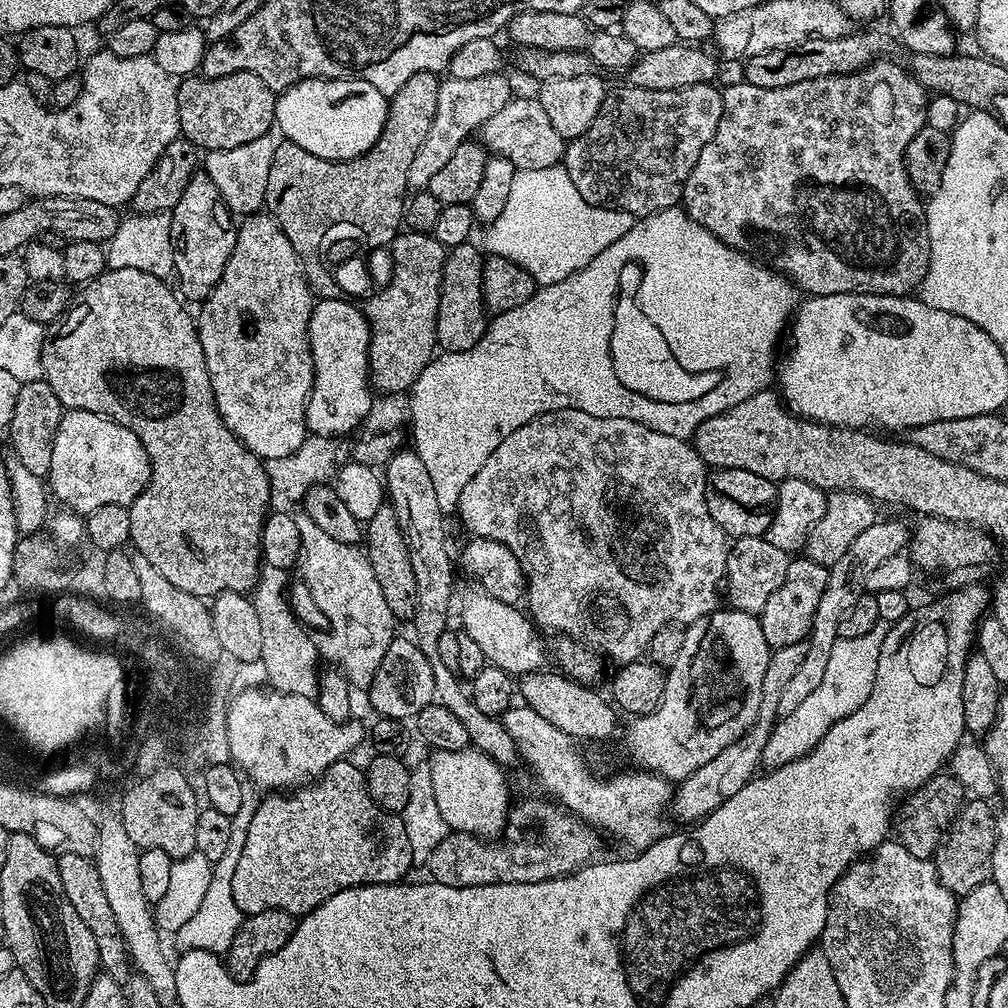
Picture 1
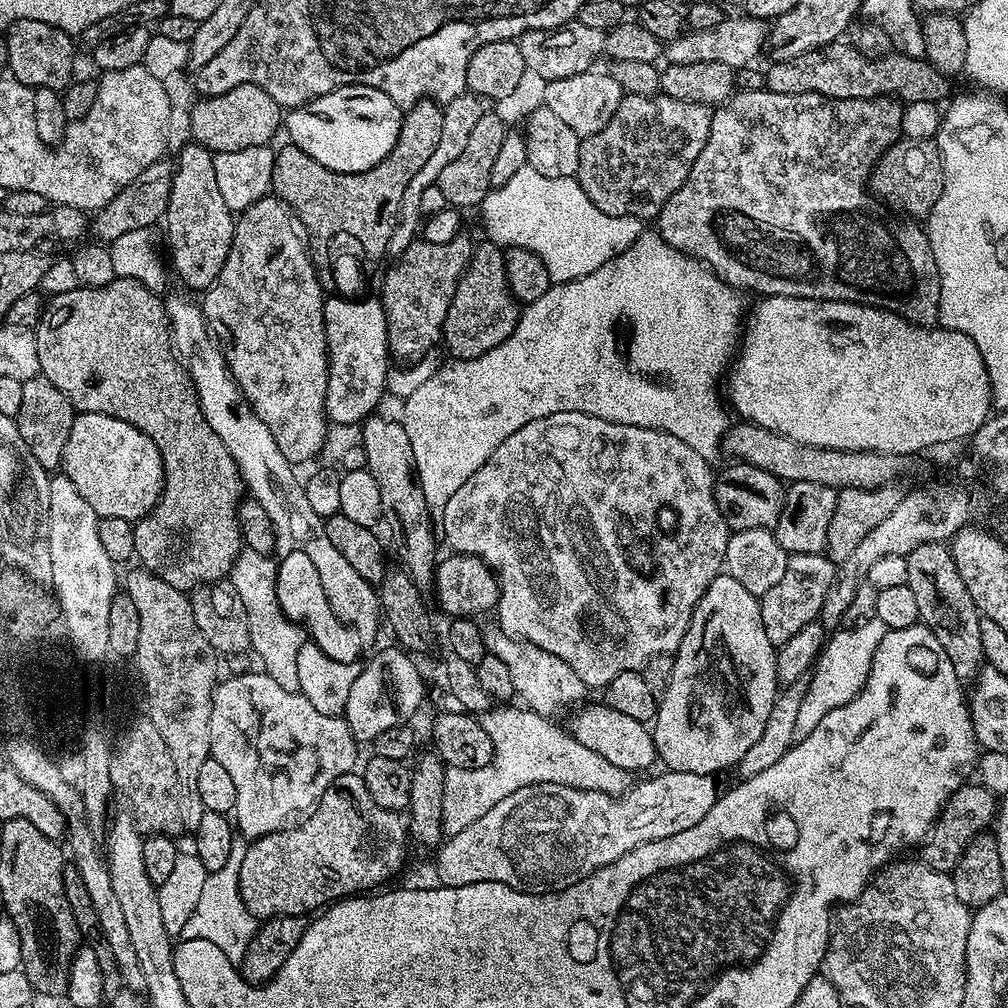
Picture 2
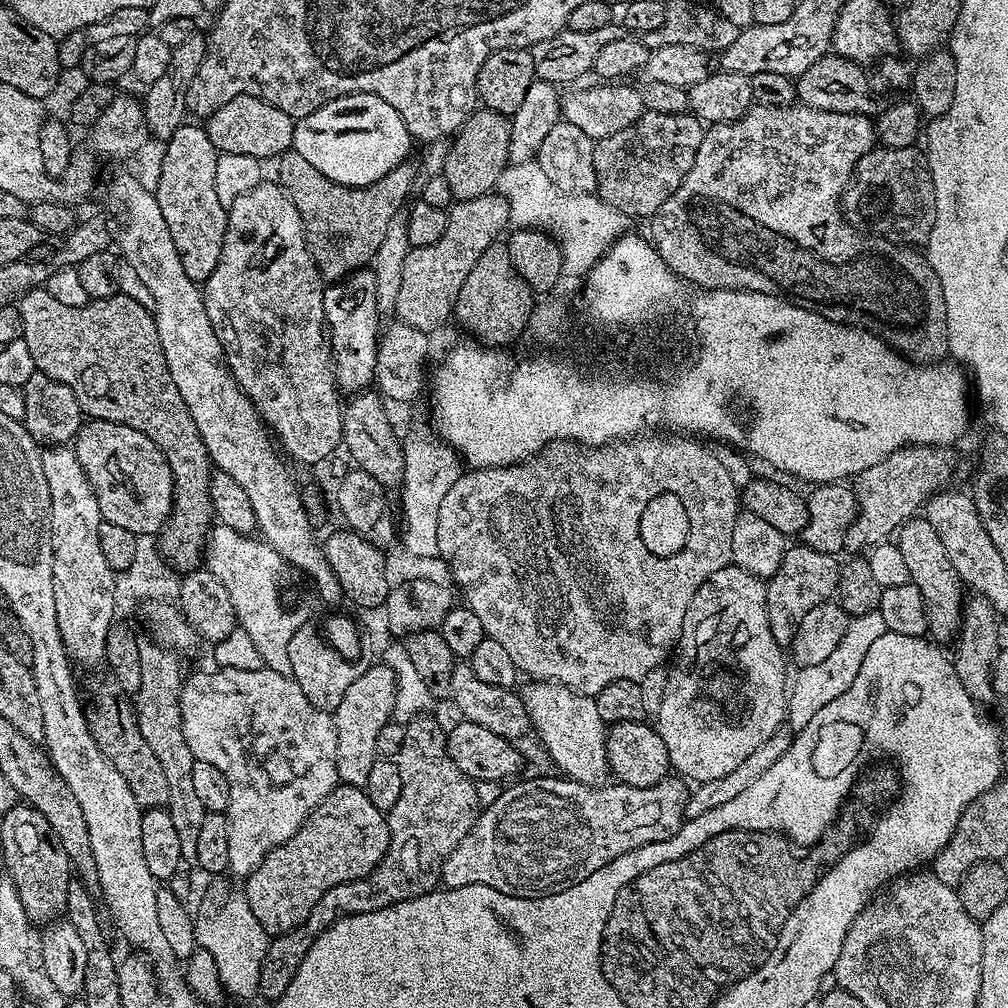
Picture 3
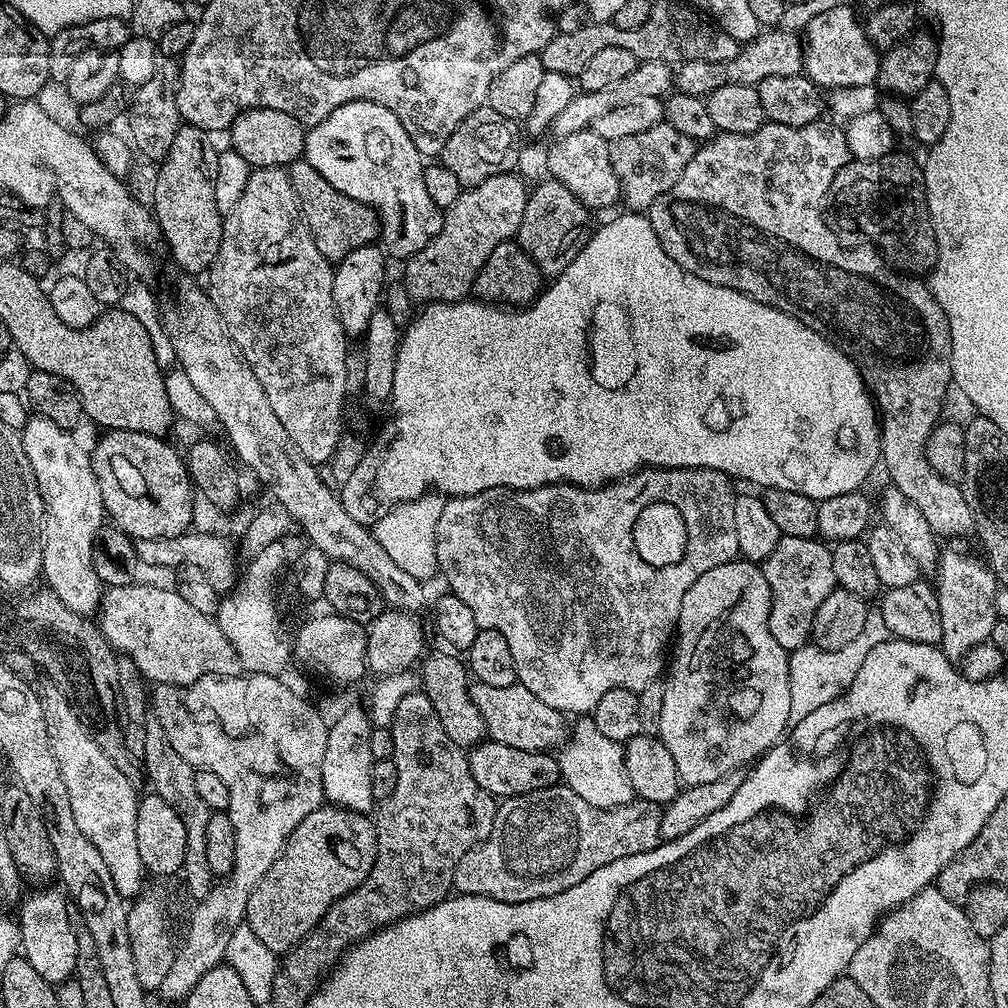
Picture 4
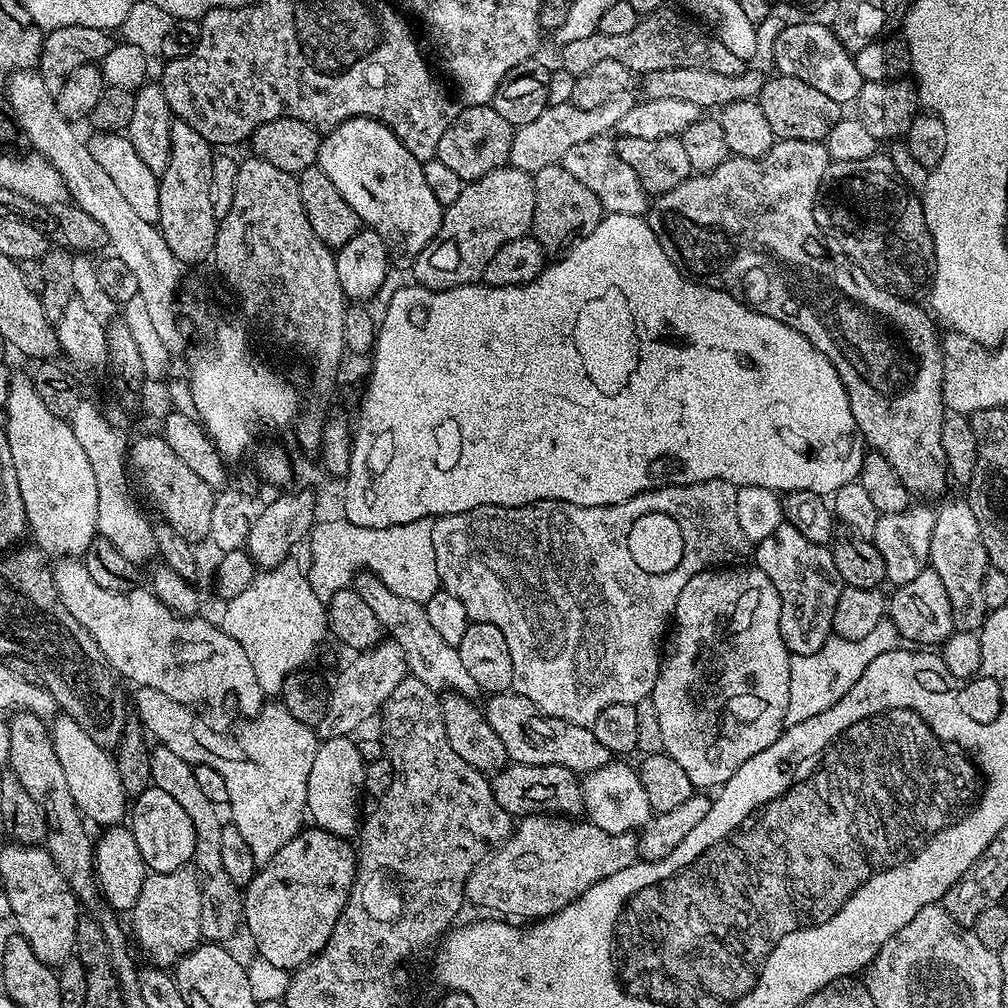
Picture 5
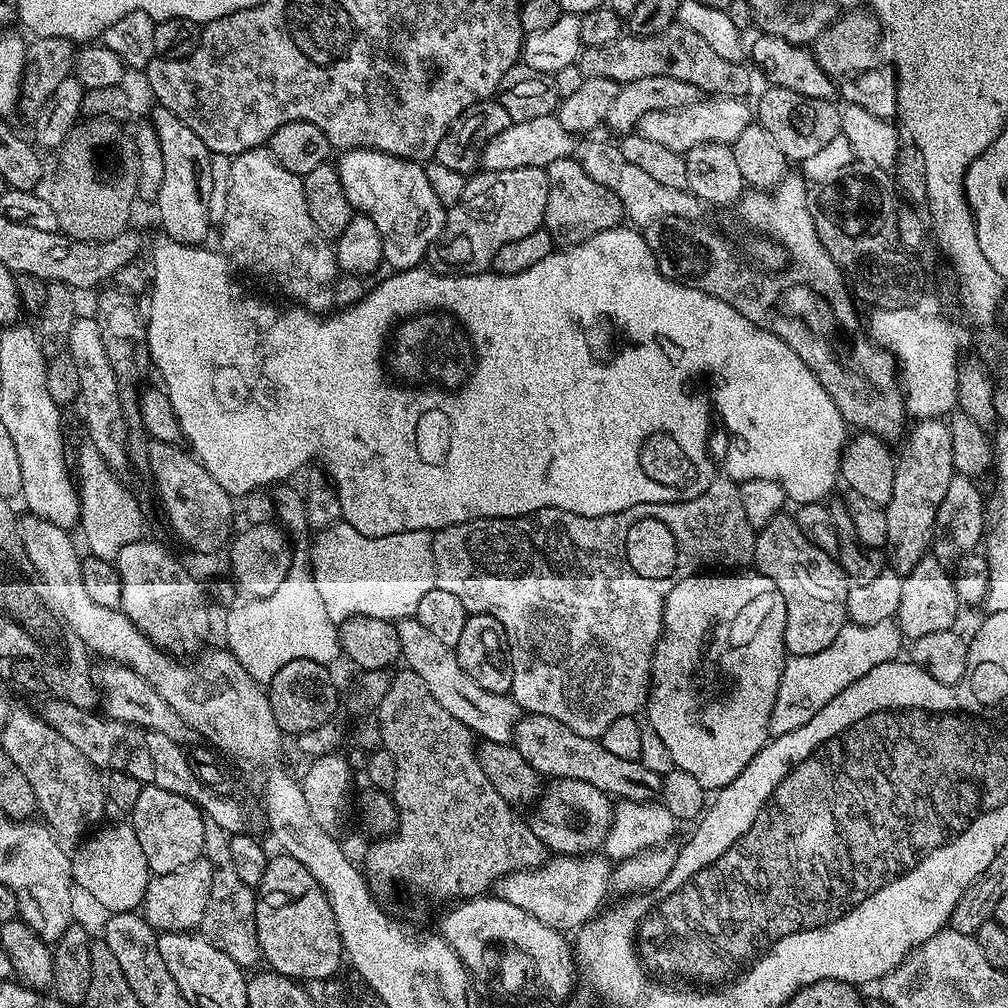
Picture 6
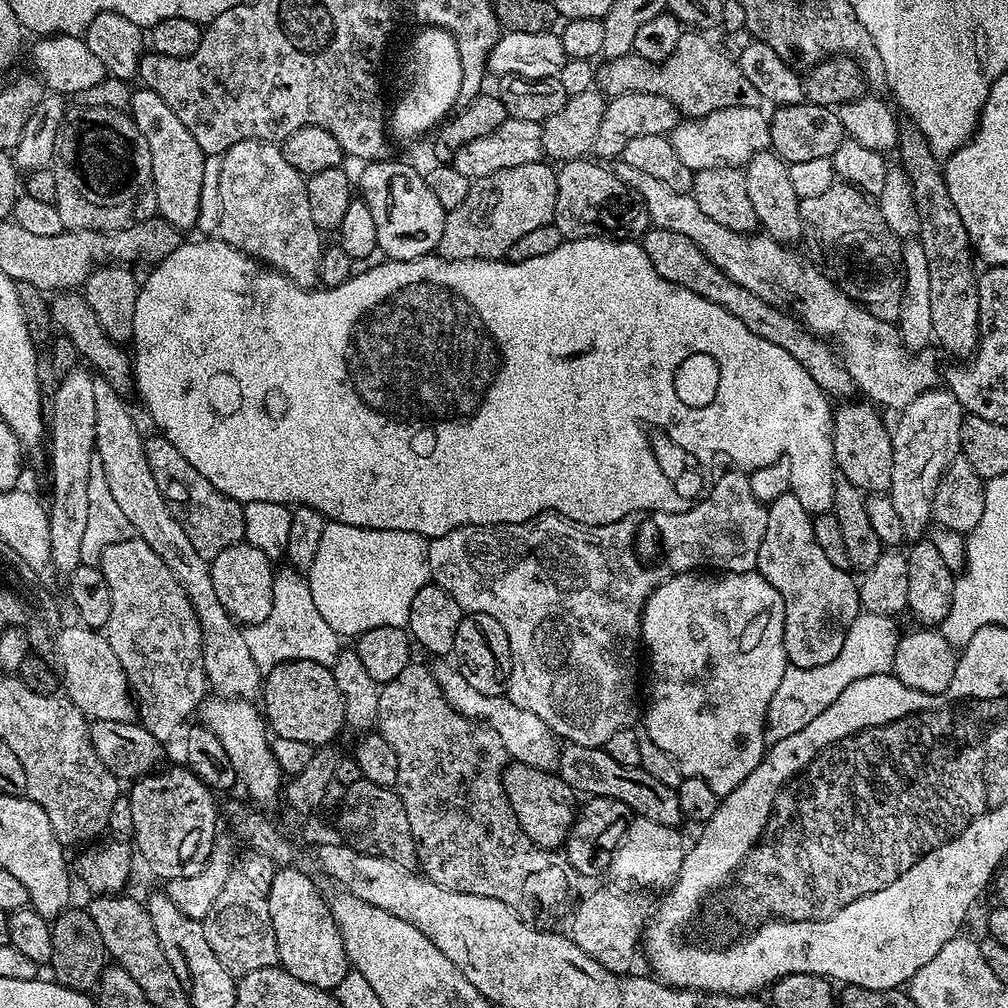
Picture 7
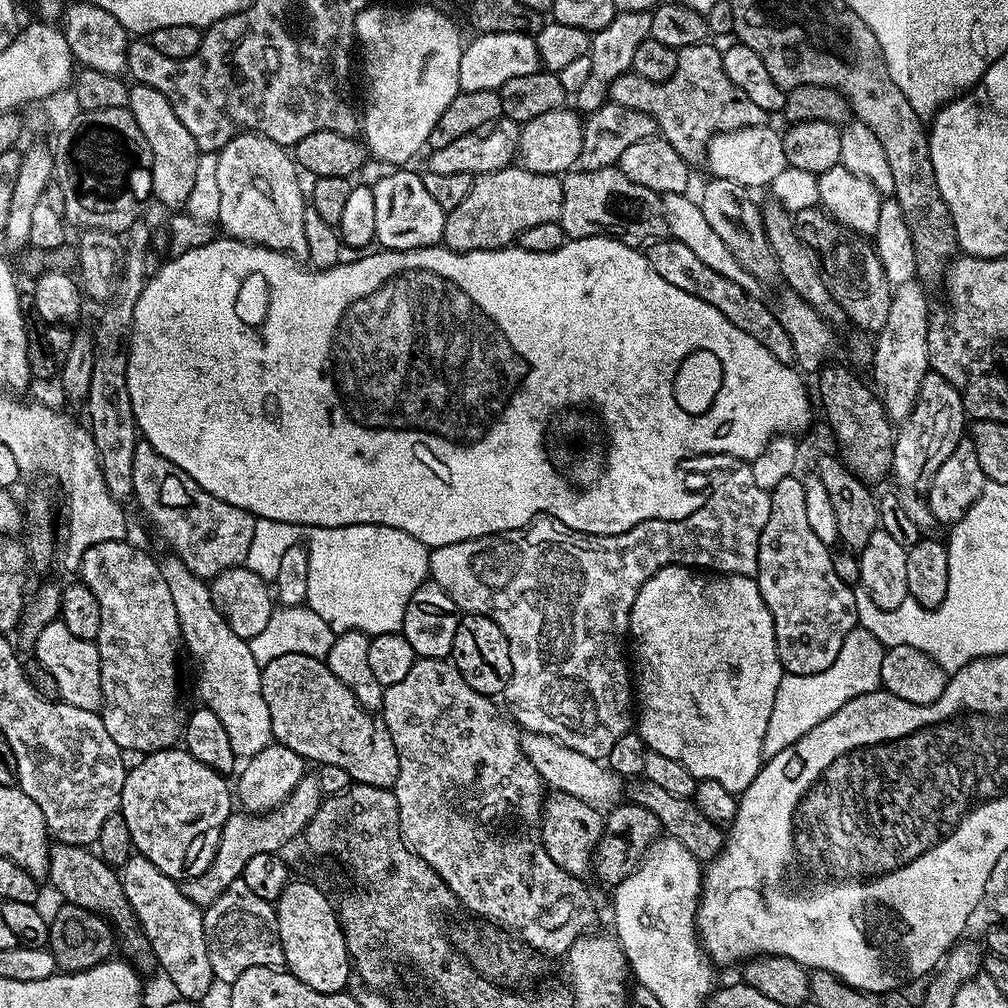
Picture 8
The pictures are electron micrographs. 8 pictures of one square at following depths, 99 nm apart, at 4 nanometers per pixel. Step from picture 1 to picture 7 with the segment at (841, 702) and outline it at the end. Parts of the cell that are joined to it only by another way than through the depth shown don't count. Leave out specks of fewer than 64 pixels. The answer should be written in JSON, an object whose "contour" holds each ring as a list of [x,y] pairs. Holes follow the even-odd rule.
{"contour":[[[861,611],[854,622],[850,622],[850,630],[846,630],[846,642],[842,642],[842,650],[826,666],[813,668],[788,667],[782,674],[782,682],[778,690],[774,690],[774,698],[770,698],[768,714],[764,722],[764,743],[771,746],[782,742],[782,738],[790,738],[790,734],[798,734],[802,726],[814,722],[830,702],[835,702],[838,694],[858,682],[858,678],[870,678],[874,674],[889,674],[894,662],[894,650],[898,650],[901,629],[896,629],[897,621],[890,616],[870,614]]]}

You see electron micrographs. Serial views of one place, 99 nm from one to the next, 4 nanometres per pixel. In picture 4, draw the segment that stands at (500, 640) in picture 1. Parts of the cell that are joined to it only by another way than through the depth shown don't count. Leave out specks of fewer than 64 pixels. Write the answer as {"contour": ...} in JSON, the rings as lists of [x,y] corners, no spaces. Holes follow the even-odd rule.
{"contour":[[[580,718],[575,725],[570,728],[570,735],[566,743],[559,749],[558,759],[560,761],[560,779],[578,798],[583,798],[590,802],[590,806],[595,808],[621,808],[624,804],[632,803],[634,793],[631,786],[628,785],[626,778],[626,766],[624,765],[624,744],[618,741],[606,738],[595,726],[594,721],[590,718]]]}

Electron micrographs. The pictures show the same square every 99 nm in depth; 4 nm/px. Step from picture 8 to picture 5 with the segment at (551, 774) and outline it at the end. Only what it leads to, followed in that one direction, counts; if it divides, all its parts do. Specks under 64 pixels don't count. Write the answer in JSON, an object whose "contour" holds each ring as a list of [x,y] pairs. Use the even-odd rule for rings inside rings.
{"contour":[[[368,574],[365,577],[364,585],[359,585],[359,594],[362,598],[366,598],[366,602],[370,602],[370,610],[374,610],[381,629],[395,644],[402,646],[410,675],[426,682],[426,686],[430,686],[437,694],[451,690],[462,696],[475,697],[478,689],[474,678],[470,678],[470,673],[466,671],[466,666],[462,666],[459,647],[445,642],[434,631],[434,626],[430,626],[430,618],[426,618],[423,604],[394,594],[374,575]]]}

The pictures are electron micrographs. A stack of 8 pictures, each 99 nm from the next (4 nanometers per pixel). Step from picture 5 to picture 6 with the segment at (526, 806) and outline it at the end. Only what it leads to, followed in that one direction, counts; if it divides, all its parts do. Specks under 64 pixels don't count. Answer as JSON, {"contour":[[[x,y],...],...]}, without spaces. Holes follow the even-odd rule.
{"contour":[[[574,778],[552,780],[549,785],[543,789],[542,799],[534,808],[536,813],[530,817],[534,834],[545,849],[573,858],[587,858],[599,853],[606,842],[606,834],[610,834],[613,797],[598,790],[598,786],[590,786],[590,782],[578,782]]]}

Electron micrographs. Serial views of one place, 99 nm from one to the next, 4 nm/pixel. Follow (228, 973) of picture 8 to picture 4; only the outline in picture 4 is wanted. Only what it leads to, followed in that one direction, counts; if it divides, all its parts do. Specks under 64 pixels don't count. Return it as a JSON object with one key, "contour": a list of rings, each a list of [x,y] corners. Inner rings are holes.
{"contour":[[[155,718],[149,719],[146,726],[146,750],[142,757],[142,772],[146,780],[148,776],[149,782],[152,783],[151,791],[155,795],[166,798],[166,802],[174,806],[178,818],[182,818],[182,826],[186,828],[186,858],[182,869],[184,888],[193,896],[193,901],[205,900],[214,883],[206,850],[206,826],[210,822],[212,813],[209,812],[206,802],[198,798],[198,790],[194,786],[197,769],[191,768],[182,758],[182,754],[178,754],[178,750],[170,746],[170,742],[164,737],[159,720]]]}

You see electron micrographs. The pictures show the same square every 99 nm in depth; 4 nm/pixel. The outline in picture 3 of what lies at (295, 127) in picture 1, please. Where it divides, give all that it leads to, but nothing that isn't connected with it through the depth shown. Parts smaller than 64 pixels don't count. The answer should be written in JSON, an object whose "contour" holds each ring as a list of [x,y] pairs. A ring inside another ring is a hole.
{"contour":[[[350,94],[326,102],[318,110],[314,110],[314,114],[299,117],[296,120],[291,151],[302,154],[302,158],[306,158],[306,162],[310,162],[314,170],[326,174],[326,178],[351,188],[365,188],[405,163],[411,157],[408,155],[411,154],[412,147],[414,141],[406,130],[406,122],[402,122],[398,110],[394,110],[390,102],[382,102],[382,98],[374,94]]]}

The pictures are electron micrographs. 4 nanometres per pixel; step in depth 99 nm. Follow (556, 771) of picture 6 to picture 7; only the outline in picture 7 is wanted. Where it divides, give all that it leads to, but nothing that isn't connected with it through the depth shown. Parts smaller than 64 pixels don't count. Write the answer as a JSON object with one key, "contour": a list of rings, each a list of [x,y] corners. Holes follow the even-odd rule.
{"contour":[[[565,743],[560,749],[558,775],[577,794],[583,794],[588,798],[605,796],[606,798],[614,798],[618,802],[626,802],[626,806],[632,809],[639,819],[662,822],[662,826],[670,826],[671,828],[677,827],[681,823],[678,794],[674,788],[658,782],[658,778],[646,774],[644,768],[622,766],[621,763],[614,762],[604,748]]]}

